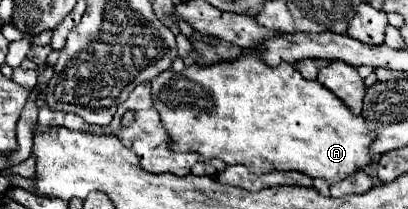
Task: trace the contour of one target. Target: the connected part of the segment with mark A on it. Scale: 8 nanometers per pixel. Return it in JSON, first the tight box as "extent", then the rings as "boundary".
{"extent":[151,54,381,186],"boundary":[[[245,54],[243,60],[235,60],[235,64],[213,64],[211,68],[199,68],[193,64],[179,74],[167,70],[151,80],[151,84],[155,108],[173,140],[171,150],[175,152],[197,152],[205,160],[219,158],[231,166],[241,164],[255,176],[273,170],[293,170],[311,178],[323,178],[329,186],[373,162],[379,162],[381,158],[379,154],[369,156],[369,146],[377,134],[367,128],[365,118],[355,116],[331,90],[319,82],[303,80],[287,62],[267,68],[267,64],[263,64],[259,58]]]}

